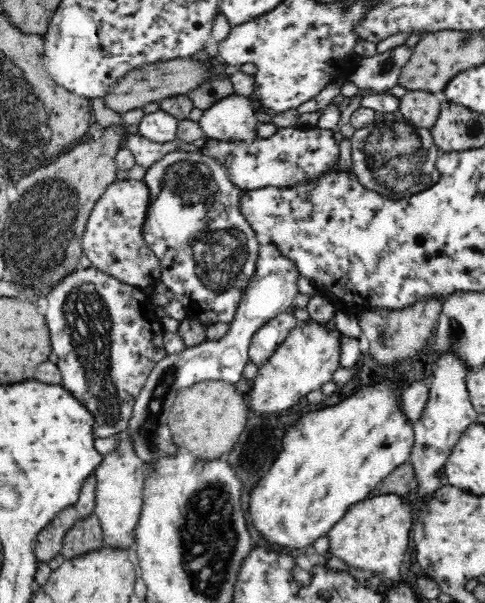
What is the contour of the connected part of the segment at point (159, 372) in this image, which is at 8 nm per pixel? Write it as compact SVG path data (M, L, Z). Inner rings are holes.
M270 240L268 243L259 244L254 276L244 291L228 335L218 342L206 340L196 347L187 348L179 355L166 356L155 365L135 400L131 420L128 422L133 446L144 462L172 454L174 448L177 448L173 444L168 423L174 397L180 389L205 380L223 380L235 384L241 379L243 369L250 363L248 350L253 336L261 327L293 306L296 295L300 293L301 276L297 264L277 249L275 242Z

